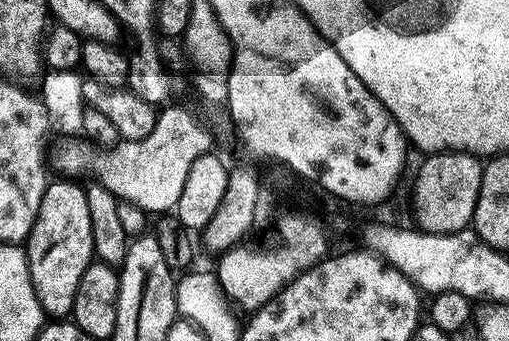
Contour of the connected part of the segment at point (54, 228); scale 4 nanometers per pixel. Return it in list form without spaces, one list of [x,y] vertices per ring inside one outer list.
[[[57,179],[47,183],[37,222],[24,248],[24,263],[30,267],[30,281],[43,313],[50,318],[66,318],[74,311],[80,278],[84,278],[84,270],[88,270],[95,255],[86,189],[77,184],[77,179]]]

